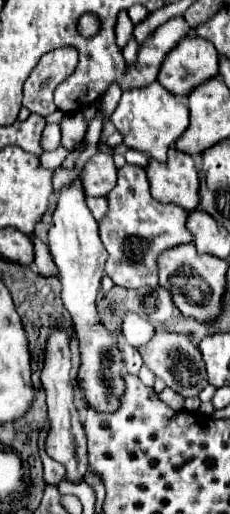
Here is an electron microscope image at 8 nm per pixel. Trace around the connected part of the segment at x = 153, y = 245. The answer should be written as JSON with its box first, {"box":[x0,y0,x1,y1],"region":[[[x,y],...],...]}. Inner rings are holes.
{"box":[100,165,194,289],"region":[[[124,165],[118,171],[118,183],[108,193],[110,211],[104,221],[100,221],[100,239],[110,253],[106,261],[106,275],[114,279],[116,285],[128,289],[158,287],[156,257],[180,243],[190,243],[194,237],[186,229],[186,211],[172,203],[160,203],[150,195],[148,179],[142,167]]]}

